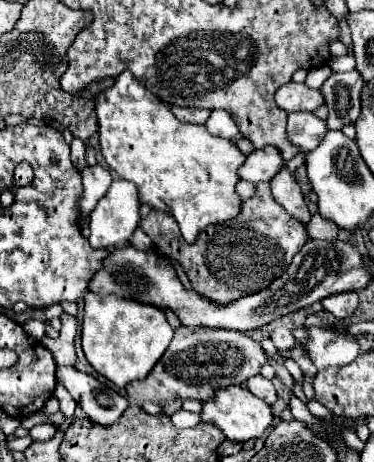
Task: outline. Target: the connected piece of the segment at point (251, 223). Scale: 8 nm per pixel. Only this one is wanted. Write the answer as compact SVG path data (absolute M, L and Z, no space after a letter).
M260 183L256 187L258 193L244 201L242 213L236 219L206 227L194 245L188 245L182 239L176 219L170 213L158 209L152 209L140 221L140 229L152 239L158 253L176 259L184 267L194 291L218 303L228 303L240 299L242 295L258 293L266 289L274 279L284 275L292 263L292 257L306 243L308 233L302 223L298 223L284 211L282 205L278 205L270 193L268 183Z

